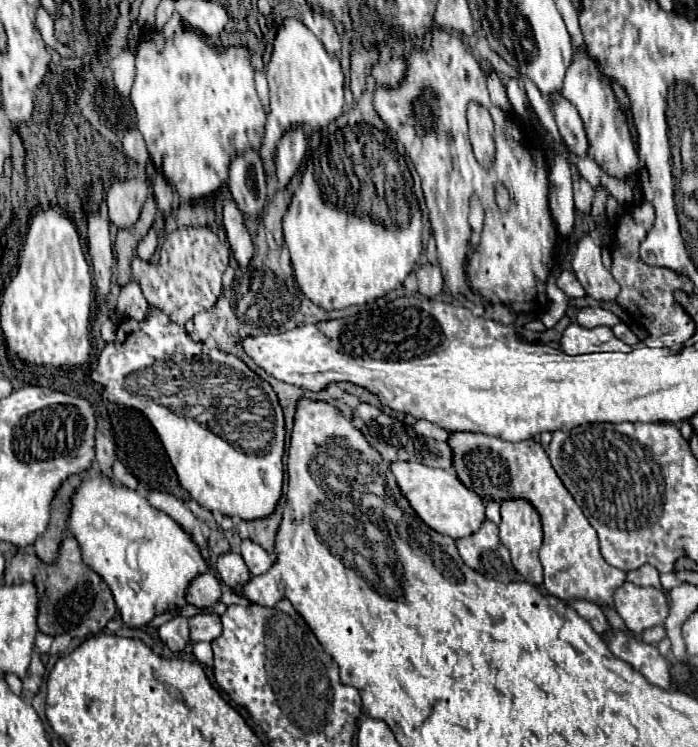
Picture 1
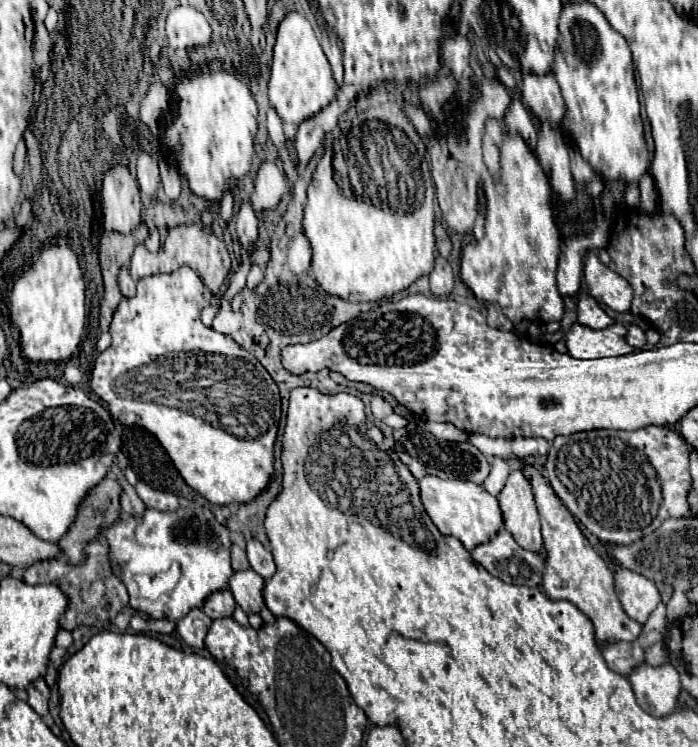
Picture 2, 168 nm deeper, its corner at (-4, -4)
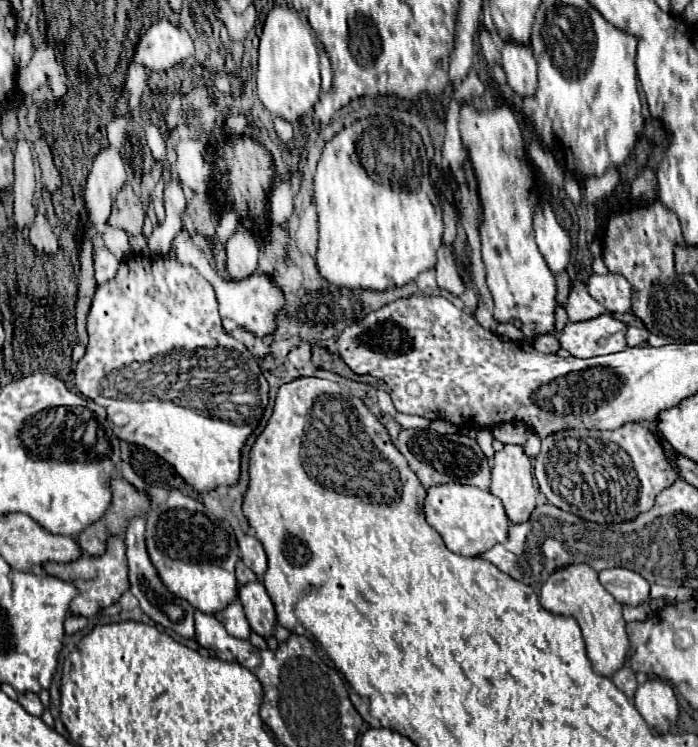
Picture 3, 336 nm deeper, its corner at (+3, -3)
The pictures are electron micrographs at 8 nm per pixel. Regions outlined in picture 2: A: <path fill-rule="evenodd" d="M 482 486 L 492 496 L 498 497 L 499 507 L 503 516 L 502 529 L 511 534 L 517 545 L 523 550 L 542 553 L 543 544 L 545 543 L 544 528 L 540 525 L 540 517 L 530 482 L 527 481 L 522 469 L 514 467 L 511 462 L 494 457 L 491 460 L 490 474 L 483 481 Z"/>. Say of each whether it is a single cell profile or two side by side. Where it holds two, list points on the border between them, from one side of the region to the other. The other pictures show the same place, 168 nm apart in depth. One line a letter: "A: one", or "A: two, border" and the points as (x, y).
A: two, border (514, 467), (508, 473), (498, 497)

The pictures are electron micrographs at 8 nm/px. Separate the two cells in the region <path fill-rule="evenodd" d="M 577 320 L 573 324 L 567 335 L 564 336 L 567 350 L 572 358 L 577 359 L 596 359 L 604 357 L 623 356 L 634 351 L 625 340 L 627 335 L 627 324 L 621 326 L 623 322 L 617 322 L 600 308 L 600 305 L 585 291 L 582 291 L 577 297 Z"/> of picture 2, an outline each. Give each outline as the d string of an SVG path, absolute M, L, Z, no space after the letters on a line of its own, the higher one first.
M582 291L577 297L577 320L579 324L583 324L591 330L601 330L616 323L585 291Z
M617 322L601 330L591 330L583 324L575 323L564 336L567 350L572 358L596 359L623 356L634 351L625 340L627 324Z

